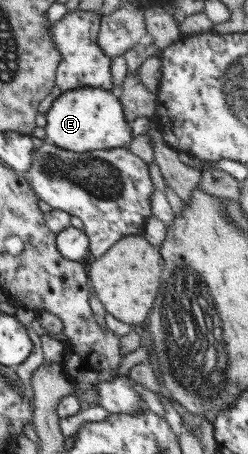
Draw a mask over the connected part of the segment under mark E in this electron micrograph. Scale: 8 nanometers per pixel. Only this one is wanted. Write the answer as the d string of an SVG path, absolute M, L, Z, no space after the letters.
M83 86L59 96L46 114L45 140L77 152L128 147L133 133L127 122L121 101L102 87Z

